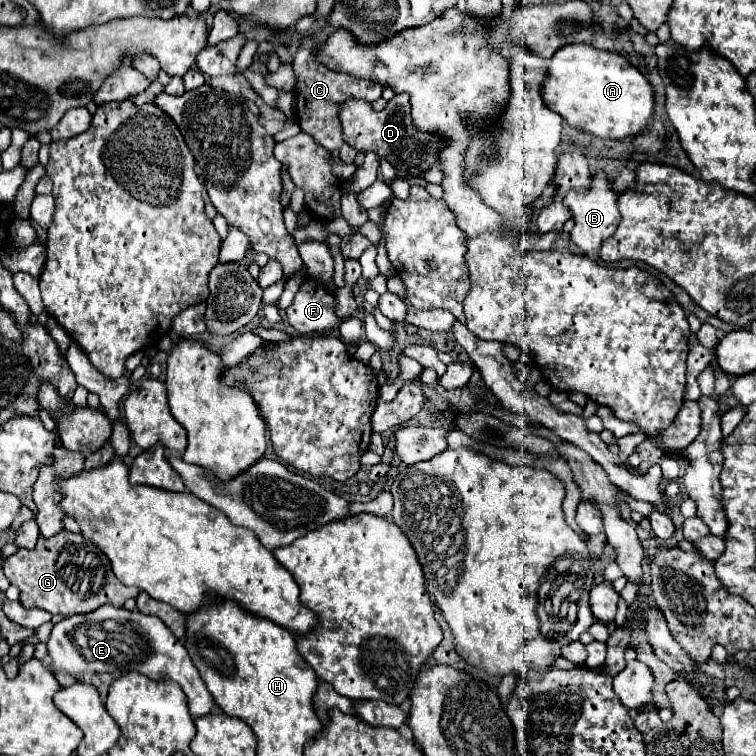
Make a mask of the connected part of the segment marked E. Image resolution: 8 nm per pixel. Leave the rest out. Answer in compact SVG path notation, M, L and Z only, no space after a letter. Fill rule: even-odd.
M102 605L92 613L80 613L58 621L48 639L48 655L52 669L68 675L96 675L96 673L128 673L138 671L152 681L174 681L188 697L192 719L212 711L214 699L198 675L186 647L172 637L162 619L142 615L140 611L118 609Z

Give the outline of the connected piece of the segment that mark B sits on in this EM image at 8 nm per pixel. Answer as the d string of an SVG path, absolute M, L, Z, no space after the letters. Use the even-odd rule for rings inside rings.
M596 173L590 179L590 187L586 191L570 189L564 197L564 205L572 209L574 229L570 231L572 241L576 245L578 253L584 253L588 257L596 257L600 253L600 245L614 235L616 227L620 225L620 211L618 211L618 193L612 189L612 181L604 173Z

